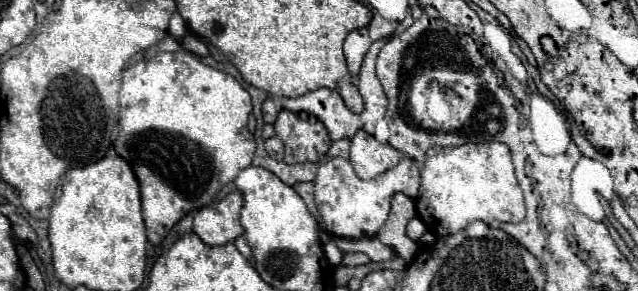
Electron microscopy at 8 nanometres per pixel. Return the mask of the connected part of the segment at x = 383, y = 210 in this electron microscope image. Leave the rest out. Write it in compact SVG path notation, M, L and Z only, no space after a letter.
M332 158L324 162L318 168L318 174L314 180L314 196L316 196L316 206L322 214L326 232L336 238L348 238L348 240L374 238L390 214L392 196L396 192L402 192L402 176L398 176L398 172L404 172L406 166L408 166L408 160L400 162L390 172L384 172L372 180L360 180L346 158Z

